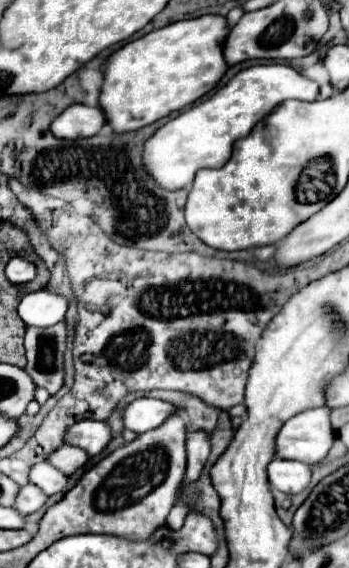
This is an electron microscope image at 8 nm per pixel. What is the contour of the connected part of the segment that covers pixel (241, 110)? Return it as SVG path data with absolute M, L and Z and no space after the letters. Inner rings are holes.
M265 64L241 70L209 98L181 112L177 118L171 118L145 142L143 170L165 190L173 192L189 188L197 170L221 168L231 156L233 142L247 136L251 128L275 106L289 98L313 102L317 100L317 94L317 82L283 64Z

